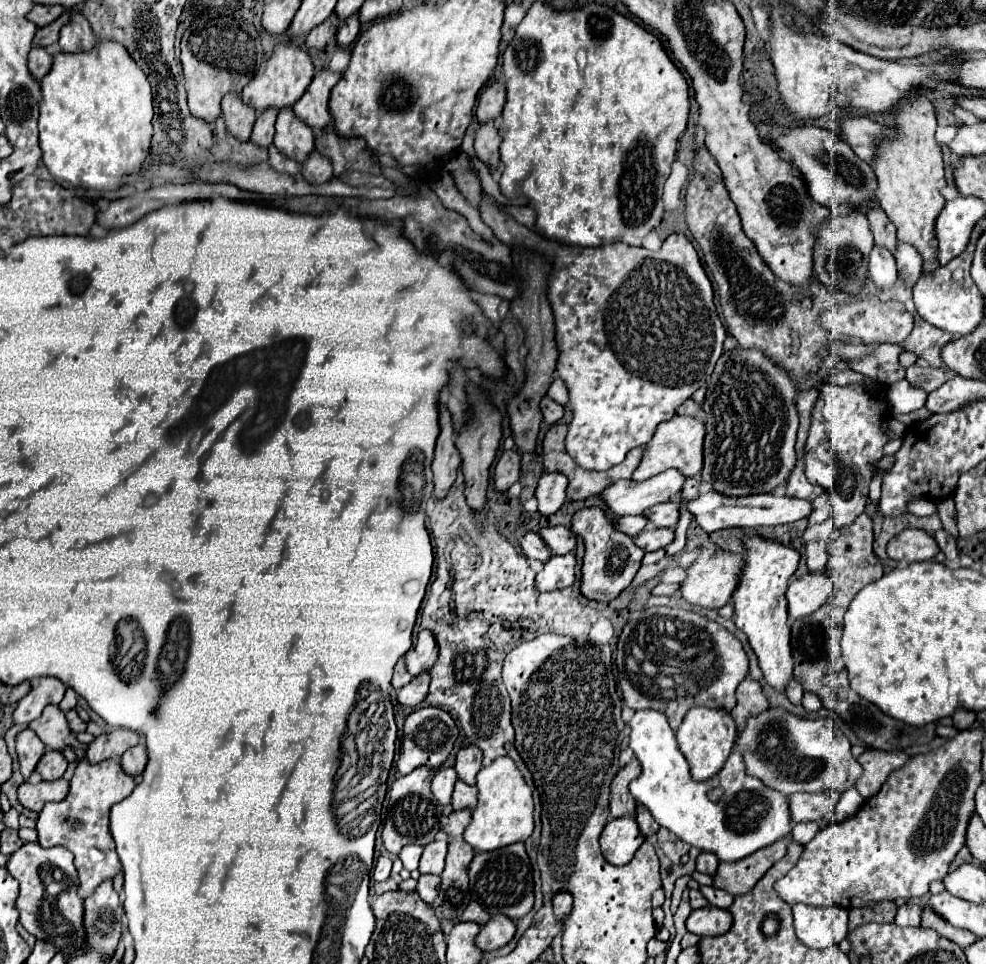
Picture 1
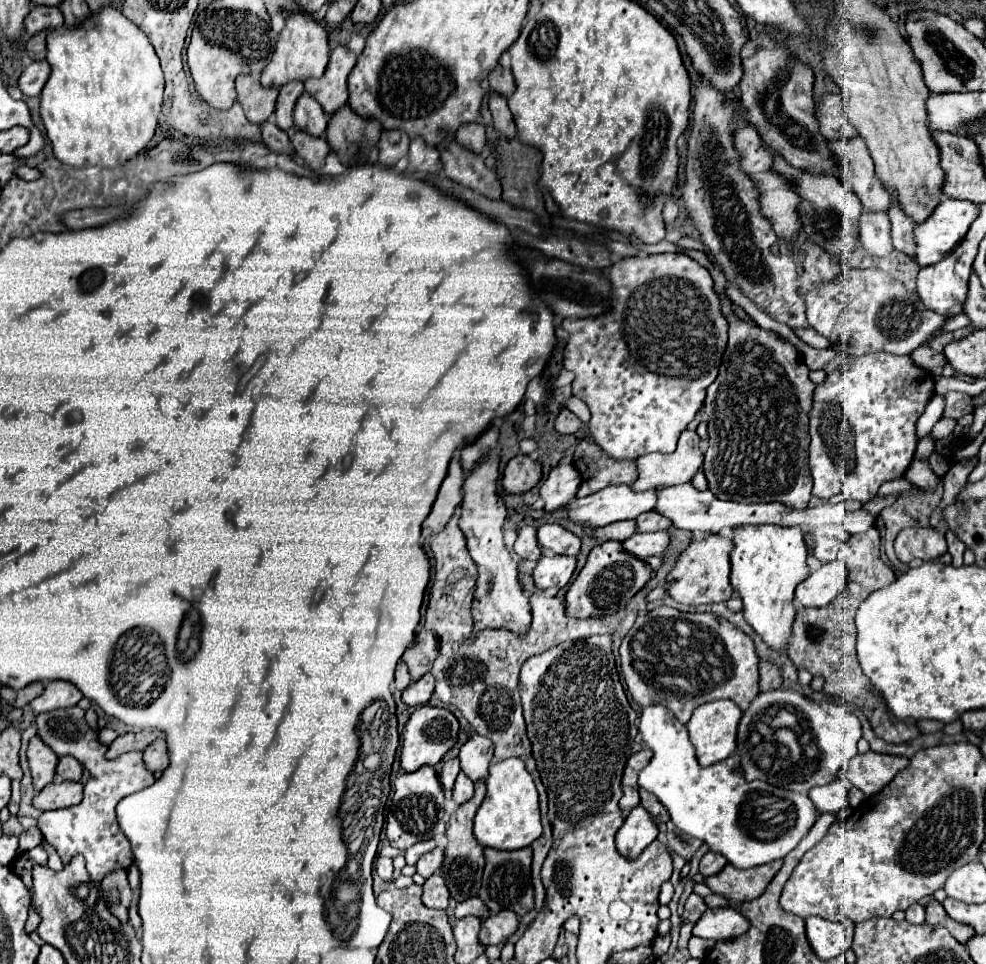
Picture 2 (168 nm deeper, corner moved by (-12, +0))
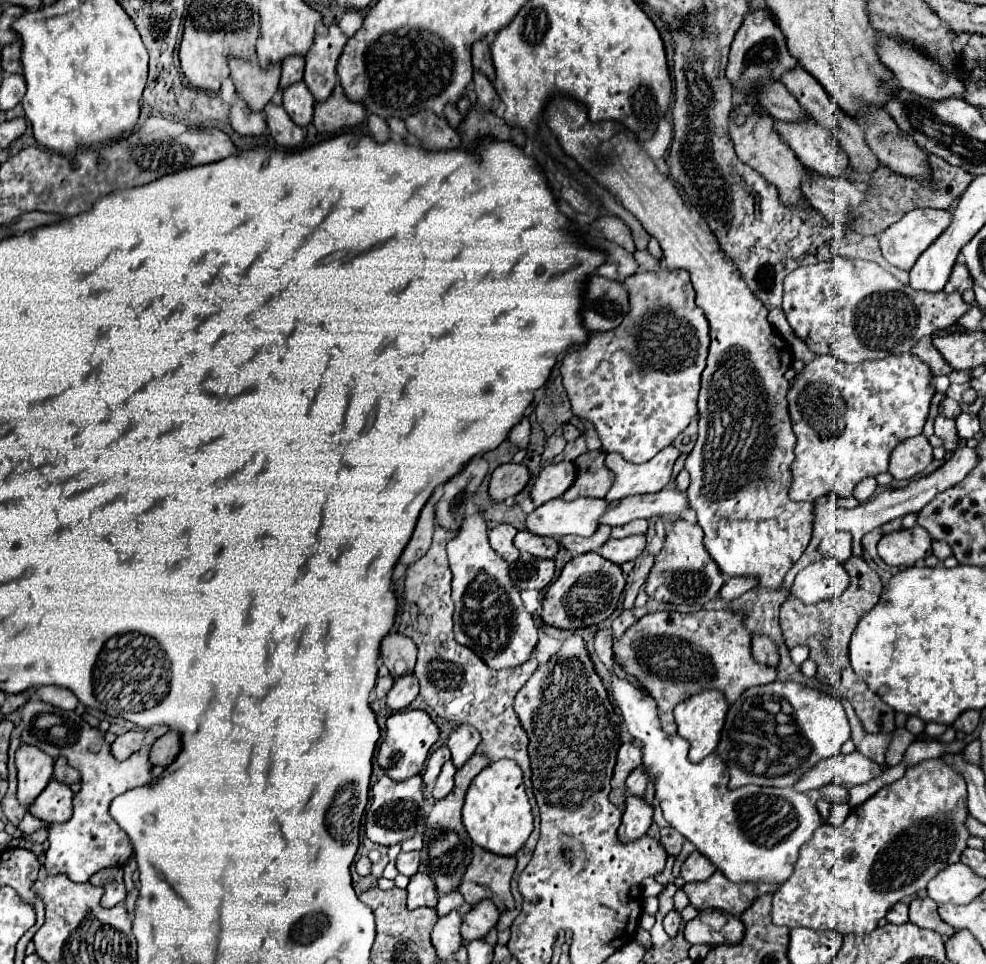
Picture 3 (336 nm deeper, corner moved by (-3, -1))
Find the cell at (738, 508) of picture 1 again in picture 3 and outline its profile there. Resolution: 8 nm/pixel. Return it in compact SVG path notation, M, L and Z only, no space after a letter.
M664 488L656 494L640 494L622 498L620 502L612 502L606 514L598 520L598 524L608 526L624 526L636 518L650 518L650 516L680 516L682 510L688 508L688 500L682 492Z

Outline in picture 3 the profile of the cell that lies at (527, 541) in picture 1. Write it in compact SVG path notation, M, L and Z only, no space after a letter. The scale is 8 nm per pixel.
M498 524L496 528L488 530L488 540L490 540L490 546L496 550L496 554L500 558L504 558L506 562L514 562L518 560L520 552L518 548L512 544L514 536L516 536L516 528L510 526L510 524Z

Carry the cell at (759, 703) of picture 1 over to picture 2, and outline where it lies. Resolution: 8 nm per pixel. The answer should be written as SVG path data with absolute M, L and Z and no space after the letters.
M761 661L759 663L759 691L761 693L767 693L771 689L779 689L781 687L781 673L775 665L767 663L767 661Z

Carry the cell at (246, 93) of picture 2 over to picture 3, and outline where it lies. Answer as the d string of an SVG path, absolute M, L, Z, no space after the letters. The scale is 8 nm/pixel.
M230 58L230 76L238 94L248 102L248 106L256 112L262 112L266 102L270 102L278 92L280 64L262 70L258 60Z

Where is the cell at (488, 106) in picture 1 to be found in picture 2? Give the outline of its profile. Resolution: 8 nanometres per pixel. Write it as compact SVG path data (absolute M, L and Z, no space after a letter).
M497 65L489 73L489 85L491 85L493 91L497 91L499 95L503 95L505 99L509 99L515 93L515 81L513 81L511 69L505 69L501 65Z

